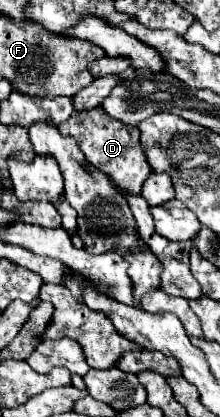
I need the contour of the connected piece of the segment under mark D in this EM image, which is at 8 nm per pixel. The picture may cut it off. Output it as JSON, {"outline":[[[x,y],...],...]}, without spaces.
{"outline":[[[96,108],[96,110],[86,110],[86,112],[74,112],[64,124],[60,124],[60,132],[74,136],[80,150],[84,152],[86,160],[92,166],[96,166],[98,170],[102,170],[104,174],[108,174],[108,178],[116,186],[120,186],[124,190],[132,190],[132,194],[142,192],[144,178],[148,178],[152,168],[144,156],[138,128],[124,126],[122,122],[108,118],[104,114],[104,110]]]}

